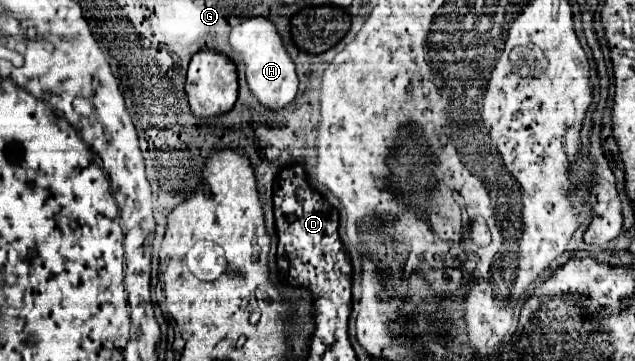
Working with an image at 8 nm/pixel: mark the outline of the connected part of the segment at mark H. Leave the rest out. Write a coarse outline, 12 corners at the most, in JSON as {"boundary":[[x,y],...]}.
{"boundary":[[265,16],[233,28],[251,92],[273,110],[299,82],[281,34]]}

